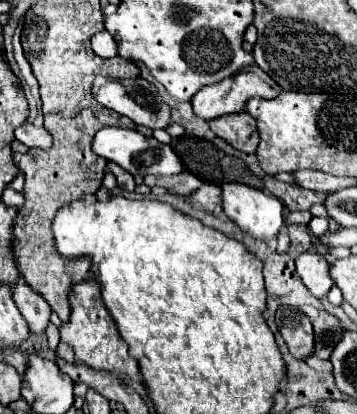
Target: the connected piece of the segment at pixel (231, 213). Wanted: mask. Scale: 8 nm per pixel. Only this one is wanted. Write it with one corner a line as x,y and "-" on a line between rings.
244,183
222,185
224,213
254,239
268,241
284,225
284,205
274,195

